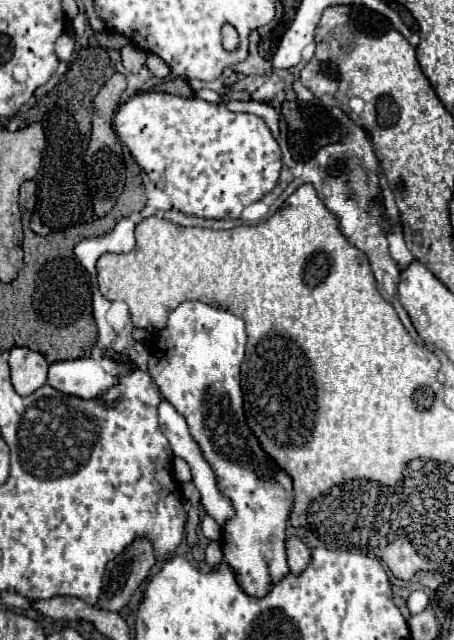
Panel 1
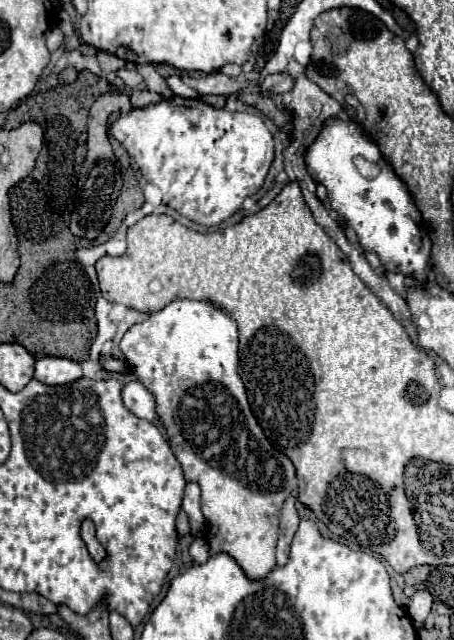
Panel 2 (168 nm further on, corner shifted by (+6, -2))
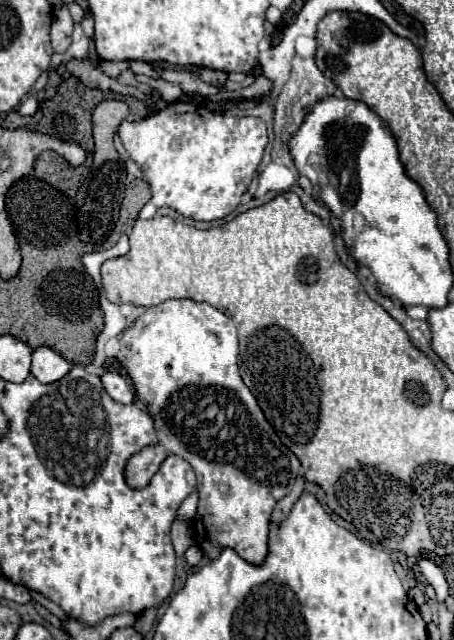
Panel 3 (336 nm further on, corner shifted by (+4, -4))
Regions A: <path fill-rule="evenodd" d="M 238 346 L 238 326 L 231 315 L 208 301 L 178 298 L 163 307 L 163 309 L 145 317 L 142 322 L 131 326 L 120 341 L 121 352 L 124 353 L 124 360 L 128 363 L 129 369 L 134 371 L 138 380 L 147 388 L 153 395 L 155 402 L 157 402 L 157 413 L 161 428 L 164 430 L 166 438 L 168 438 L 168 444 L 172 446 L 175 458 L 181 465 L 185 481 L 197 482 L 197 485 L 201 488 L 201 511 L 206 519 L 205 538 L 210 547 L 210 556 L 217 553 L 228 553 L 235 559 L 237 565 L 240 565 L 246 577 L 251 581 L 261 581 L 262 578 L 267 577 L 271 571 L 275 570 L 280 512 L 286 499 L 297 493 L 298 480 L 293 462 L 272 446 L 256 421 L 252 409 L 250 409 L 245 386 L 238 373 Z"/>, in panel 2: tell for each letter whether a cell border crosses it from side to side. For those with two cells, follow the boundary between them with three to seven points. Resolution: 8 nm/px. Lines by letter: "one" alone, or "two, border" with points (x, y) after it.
A: one

